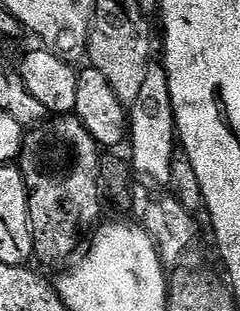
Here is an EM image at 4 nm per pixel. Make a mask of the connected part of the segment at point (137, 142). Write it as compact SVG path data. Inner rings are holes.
M151 64L148 68L148 76L144 76L144 85L140 87L134 105L129 107L129 146L130 154L128 153L128 158L137 173L139 170L144 177L151 178L154 181L151 183L154 184L169 183L172 160L176 153L176 127L165 65Z

